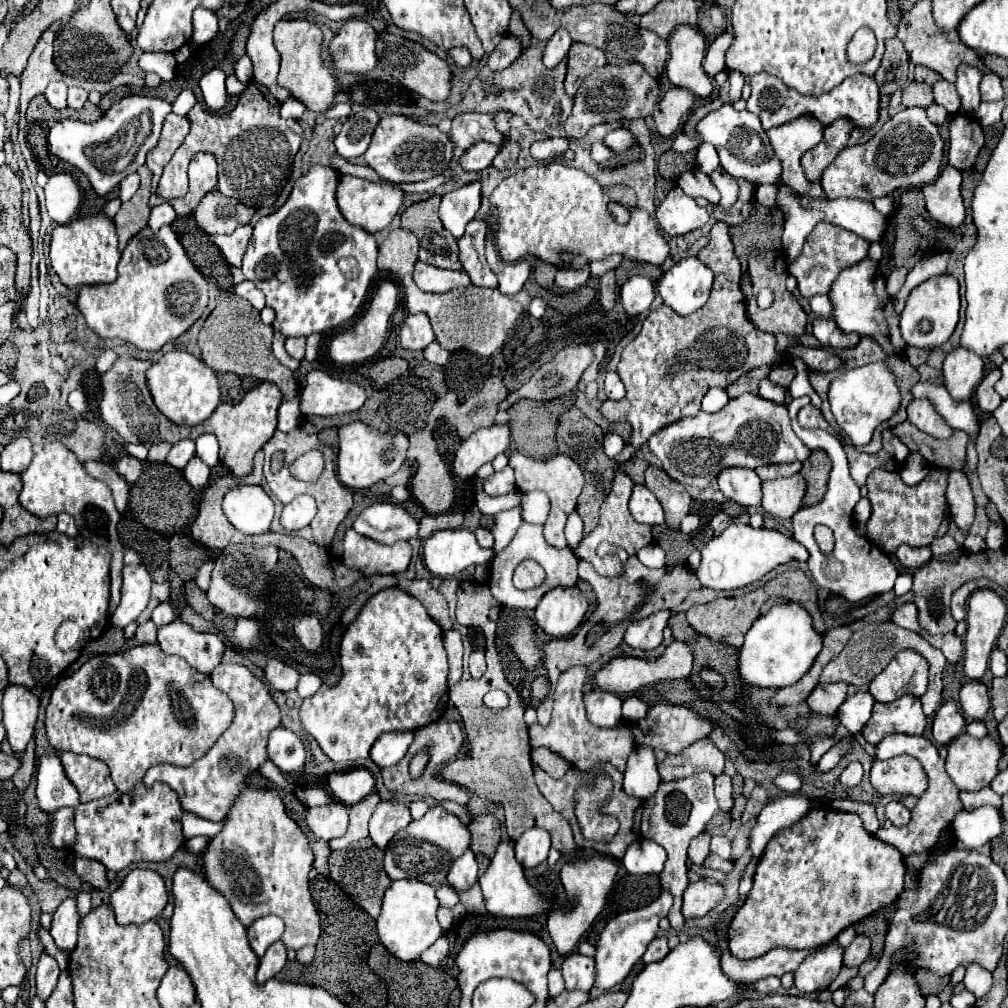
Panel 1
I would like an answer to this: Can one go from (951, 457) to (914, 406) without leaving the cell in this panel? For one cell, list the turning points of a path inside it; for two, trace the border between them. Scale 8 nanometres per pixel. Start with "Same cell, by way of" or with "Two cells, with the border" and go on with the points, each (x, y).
Two cells, with the border (907, 419), (909, 419), (913, 426), (935, 438), (949, 438), (949, 436), (953, 435), (954, 430)

